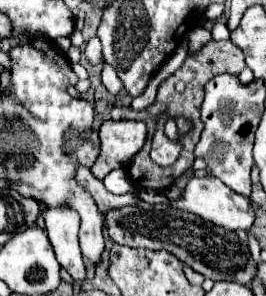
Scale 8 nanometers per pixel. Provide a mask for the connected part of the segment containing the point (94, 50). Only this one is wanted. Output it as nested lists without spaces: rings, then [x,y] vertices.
[[[94,36],[86,42],[86,48],[84,48],[84,56],[88,60],[88,64],[92,64],[94,68],[102,64],[102,48],[100,48],[100,38]]]

